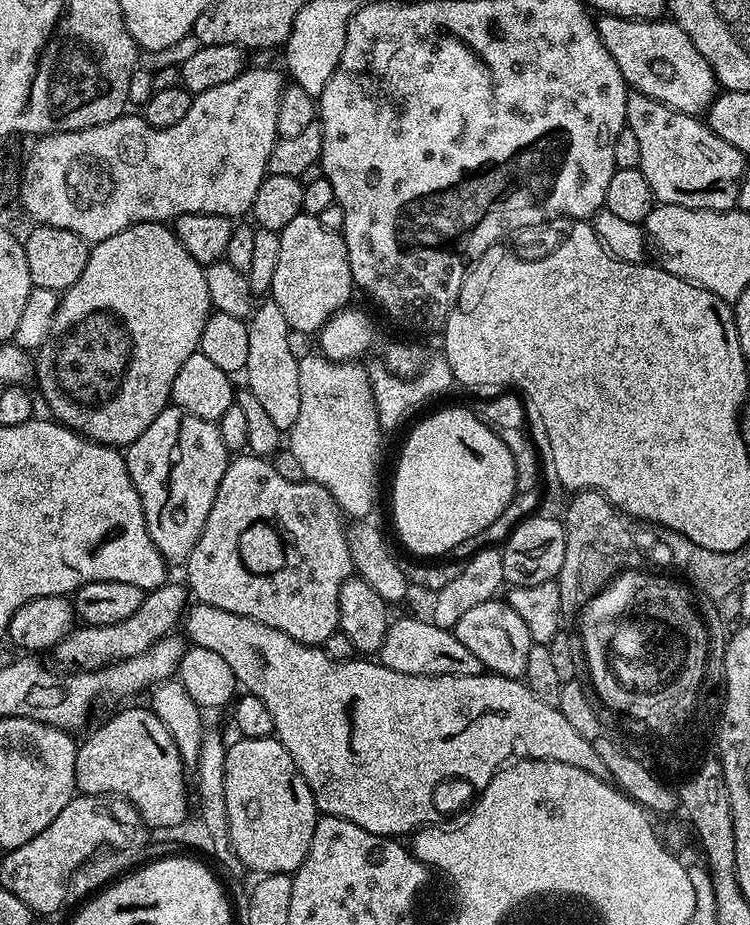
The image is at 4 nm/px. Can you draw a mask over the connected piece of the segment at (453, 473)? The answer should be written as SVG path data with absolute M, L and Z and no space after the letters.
M444 408L428 416L408 436L400 461L396 464L396 477L392 480L392 520L400 540L416 558L440 558L451 554L458 542L474 538L516 497L518 485L514 458L506 450L506 442L490 426L486 426L469 408Z

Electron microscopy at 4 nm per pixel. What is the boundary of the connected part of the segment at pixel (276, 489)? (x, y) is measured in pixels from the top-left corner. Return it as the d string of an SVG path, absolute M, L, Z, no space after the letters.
M240 454L229 459L226 474L222 474L222 482L218 486L218 494L214 498L214 506L210 506L210 518L206 518L206 526L198 538L192 553L188 555L187 587L191 595L201 604L209 604L218 610L230 610L230 614L242 614L246 618L254 618L254 622L262 622L266 626L274 626L274 630L282 630L282 634L290 634L299 644L322 646L330 634L337 632L340 626L340 611L338 610L338 594L342 590L345 580L353 575L352 558L348 549L348 533L345 517L339 504L322 485L307 478L298 482L289 482L282 478L278 470L267 460L251 454Z

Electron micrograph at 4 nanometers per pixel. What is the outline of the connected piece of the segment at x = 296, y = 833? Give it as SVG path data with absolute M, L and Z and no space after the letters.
M236 738L228 744L226 754L226 818L230 822L230 842L249 873L267 874L287 872L294 874L302 866L314 838L314 826L318 819L318 809L306 778L294 766L294 758L282 746L282 742L266 738Z

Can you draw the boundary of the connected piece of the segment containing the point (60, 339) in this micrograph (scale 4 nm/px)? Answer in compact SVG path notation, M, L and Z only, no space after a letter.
M167 223L135 224L91 245L86 270L82 270L82 278L78 278L78 282L74 282L74 286L70 286L60 296L60 305L56 307L52 319L52 330L34 356L34 384L40 387L41 398L44 399L45 406L52 411L49 412L51 419L79 432L87 440L109 444L112 448L127 449L128 445L138 438L138 434L142 434L142 430L146 430L146 426L150 426L150 422L154 422L154 418L158 418L158 414L162 414L162 410L169 407L174 378L178 370L182 370L182 362L186 362L186 358L190 358L190 354L199 349L202 330L213 311L205 265L197 262L188 253L186 246L182 246L175 231Z

